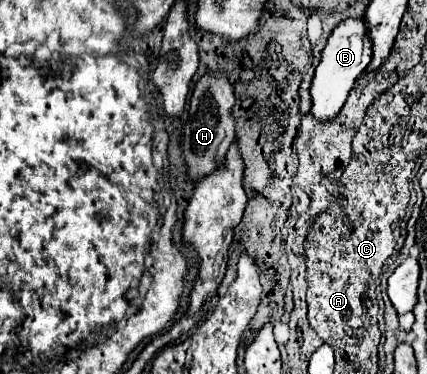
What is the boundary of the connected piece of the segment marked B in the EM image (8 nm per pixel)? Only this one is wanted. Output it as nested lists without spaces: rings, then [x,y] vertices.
[[[362,19],[342,21],[328,37],[328,43],[322,51],[322,59],[314,71],[312,85],[310,85],[310,99],[312,99],[310,115],[320,123],[336,119],[340,109],[344,107],[344,101],[346,101],[354,81],[366,69],[368,63],[370,63],[370,41],[366,41],[364,21]]]

